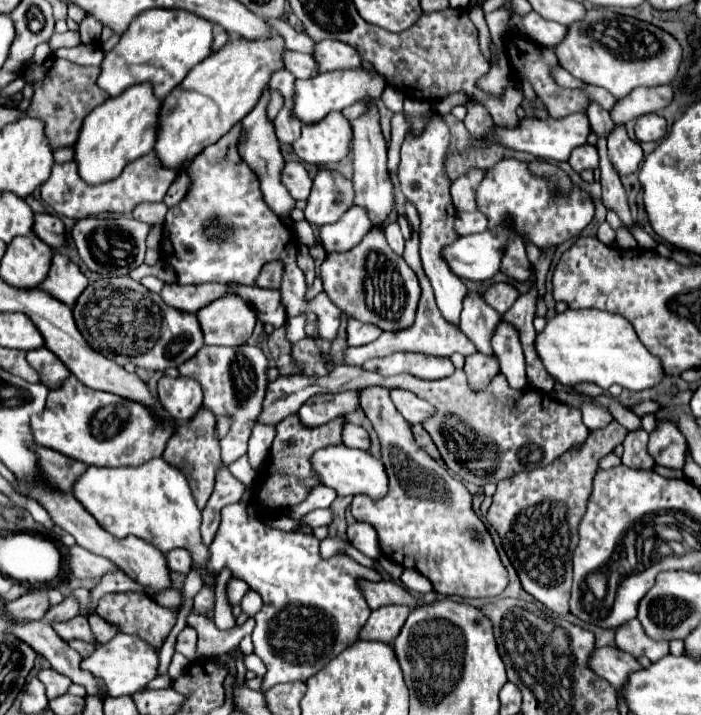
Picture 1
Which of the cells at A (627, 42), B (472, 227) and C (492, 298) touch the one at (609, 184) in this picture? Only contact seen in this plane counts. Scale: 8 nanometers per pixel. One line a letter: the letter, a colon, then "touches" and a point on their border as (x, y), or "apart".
A: apart
B: apart
C: apart

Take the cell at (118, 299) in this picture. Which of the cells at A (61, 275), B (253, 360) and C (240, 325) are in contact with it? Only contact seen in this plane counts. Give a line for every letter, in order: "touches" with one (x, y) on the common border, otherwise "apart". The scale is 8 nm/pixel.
A: touches (80, 292)
B: touches (192, 356)
C: touches (200, 328)

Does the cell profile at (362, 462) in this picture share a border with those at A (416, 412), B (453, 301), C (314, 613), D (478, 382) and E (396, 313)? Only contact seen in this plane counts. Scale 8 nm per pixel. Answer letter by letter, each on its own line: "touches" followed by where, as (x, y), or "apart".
A: apart
B: apart
C: apart
D: apart
E: apart

